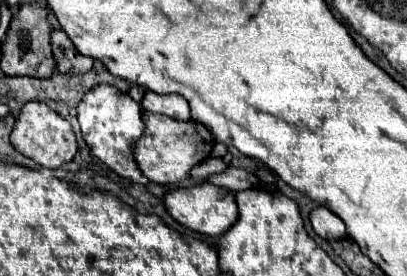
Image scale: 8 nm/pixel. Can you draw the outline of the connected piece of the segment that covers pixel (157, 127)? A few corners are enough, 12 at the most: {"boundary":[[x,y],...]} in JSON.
{"boundary":[[144,113],[134,147],[154,183],[180,185],[216,145],[198,121]]}

